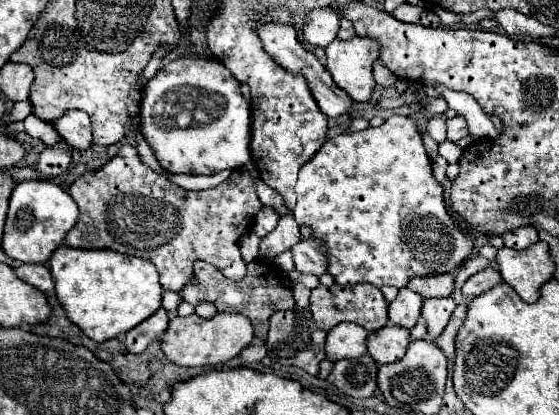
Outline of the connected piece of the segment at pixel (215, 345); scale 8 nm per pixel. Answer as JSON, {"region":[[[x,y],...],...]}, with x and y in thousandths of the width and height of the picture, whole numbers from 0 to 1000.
{"region":[[[388,752],[381,766],[356,766],[352,757],[342,761],[309,761],[306,781],[295,800],[295,814],[288,824],[288,843],[295,848],[299,867],[306,867],[317,882],[385,882],[395,872],[406,872],[431,853],[435,839],[442,839],[456,814],[453,786],[435,757],[406,757]]]}

